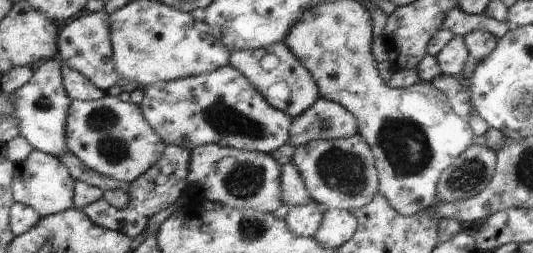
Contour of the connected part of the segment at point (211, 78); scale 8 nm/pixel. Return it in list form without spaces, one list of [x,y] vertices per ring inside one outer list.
[[[229,65],[201,75],[141,88],[144,98],[138,105],[139,111],[146,124],[165,145],[192,150],[212,144],[268,155],[288,144],[292,118],[273,109],[242,73]]]

